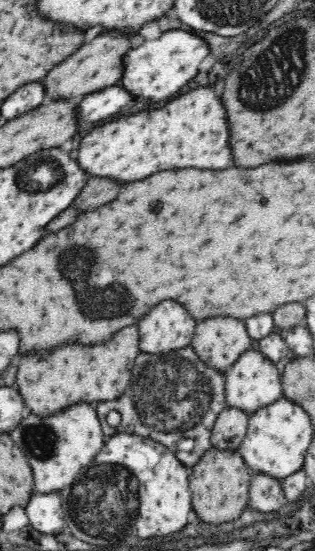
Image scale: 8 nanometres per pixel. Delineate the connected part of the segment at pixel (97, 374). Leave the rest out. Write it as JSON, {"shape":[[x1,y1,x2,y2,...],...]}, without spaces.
{"shape":[[128,326,116,332,110,342,104,342,100,346,64,344,56,350,38,352,40,360,30,360,30,354,22,356,16,374,16,384,26,406,34,414,50,416,76,402,98,404,102,400,118,398,130,382,130,368,138,354,138,328]]}

